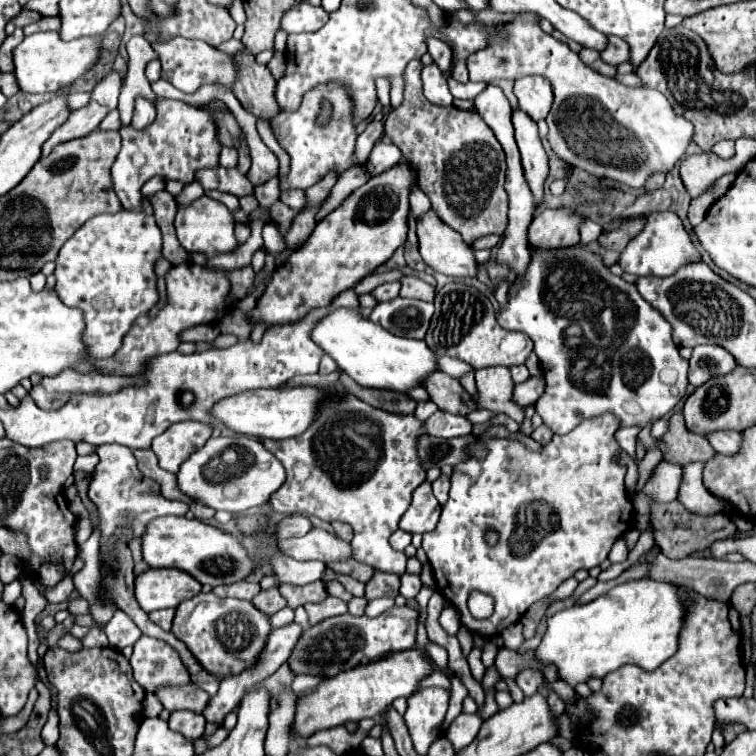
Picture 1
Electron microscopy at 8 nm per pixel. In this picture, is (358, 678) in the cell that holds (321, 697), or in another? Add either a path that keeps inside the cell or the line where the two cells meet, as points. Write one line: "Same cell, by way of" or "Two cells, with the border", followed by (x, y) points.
Same cell, by way of (321, 696)

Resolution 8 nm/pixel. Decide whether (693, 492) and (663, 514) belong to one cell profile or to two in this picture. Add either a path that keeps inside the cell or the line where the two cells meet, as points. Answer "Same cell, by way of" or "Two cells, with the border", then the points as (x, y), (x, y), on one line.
Two cells, with the border (677, 500), (682, 503), (682, 506), (686, 507), (686, 510), (692, 511), (694, 514), (700, 516), (721, 514), (733, 519)

